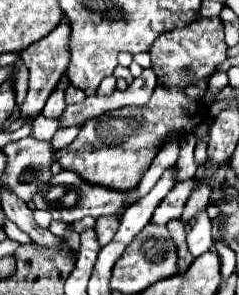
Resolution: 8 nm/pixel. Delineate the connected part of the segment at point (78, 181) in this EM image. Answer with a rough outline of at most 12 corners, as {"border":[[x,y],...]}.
{"border":[[73,171],[53,175],[33,203],[71,223],[123,211],[111,191]]}

